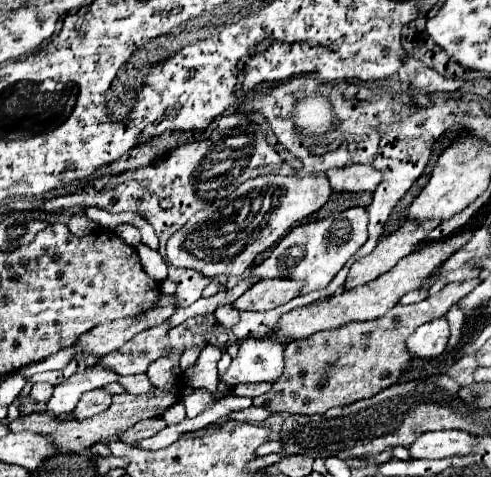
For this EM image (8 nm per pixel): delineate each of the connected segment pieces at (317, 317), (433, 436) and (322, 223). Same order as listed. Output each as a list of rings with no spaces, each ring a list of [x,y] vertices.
[[[466,230],[466,232],[452,234],[452,236],[448,236],[442,242],[430,242],[430,244],[414,250],[412,254],[408,254],[392,270],[388,270],[386,274],[378,276],[374,282],[368,282],[368,284],[358,286],[354,290],[344,290],[344,292],[340,292],[336,296],[330,296],[326,300],[320,300],[320,302],[314,302],[314,304],[308,304],[308,306],[302,306],[302,308],[296,308],[296,310],[284,314],[278,320],[278,324],[274,326],[272,334],[278,340],[302,340],[302,338],[308,338],[308,336],[312,336],[316,332],[322,332],[322,330],[340,328],[340,326],[344,326],[348,322],[374,320],[376,316],[382,316],[390,308],[394,308],[398,304],[398,300],[406,292],[420,288],[422,282],[424,282],[424,278],[428,278],[430,274],[434,274],[444,260],[448,260],[456,250],[460,250],[470,240],[470,236],[472,236],[472,232]]]
[[[460,430],[424,432],[418,436],[408,452],[412,458],[448,458],[456,454],[472,454],[472,436]]]
[[[348,208],[330,218],[300,224],[292,228],[280,240],[280,244],[272,250],[272,254],[262,264],[252,266],[250,274],[254,280],[262,280],[264,276],[274,276],[274,278],[282,276],[288,280],[302,282],[300,294],[322,290],[340,272],[340,268],[350,260],[350,256],[356,254],[364,246],[368,238],[366,224],[368,224],[366,208]]]

